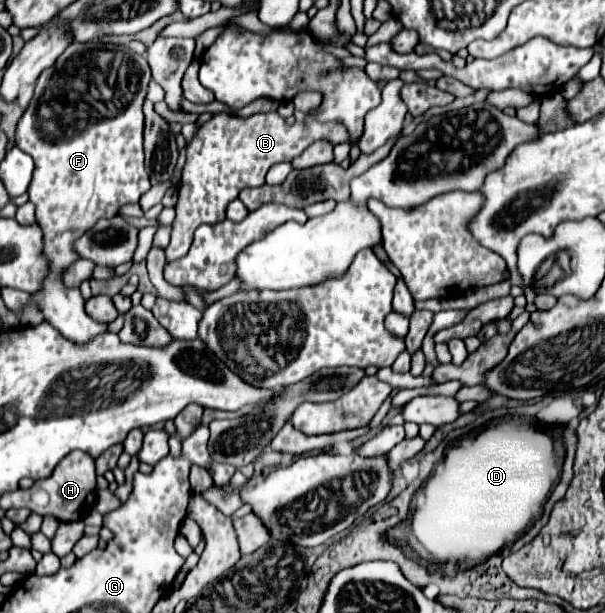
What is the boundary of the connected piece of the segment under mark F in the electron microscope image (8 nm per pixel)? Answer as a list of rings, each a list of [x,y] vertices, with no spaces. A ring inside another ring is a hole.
[[[70,43],[68,49],[56,59],[54,67],[44,69],[36,81],[34,97],[22,115],[16,129],[16,145],[34,159],[34,177],[30,183],[30,201],[36,205],[36,221],[44,233],[42,255],[48,259],[48,275],[42,281],[42,289],[32,293],[26,305],[40,307],[44,319],[56,327],[64,337],[76,343],[106,333],[106,325],[94,321],[84,311],[84,299],[78,287],[66,287],[62,281],[64,271],[78,261],[74,253],[74,241],[82,237],[102,217],[114,217],[126,203],[138,203],[138,199],[150,189],[150,179],[144,169],[142,131],[144,113],[142,103],[150,83],[150,67],[142,55],[124,51],[118,45],[106,43]]]

